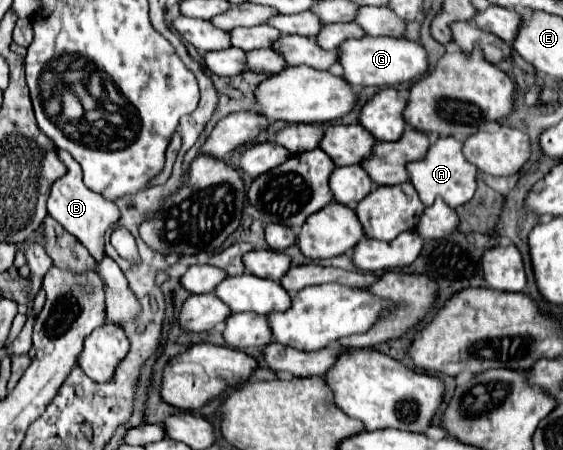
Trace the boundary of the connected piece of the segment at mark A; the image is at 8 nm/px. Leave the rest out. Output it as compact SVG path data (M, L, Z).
M440 137L434 145L430 145L428 155L422 161L414 161L408 165L410 183L416 187L420 201L424 205L432 205L434 199L444 199L446 205L458 207L472 199L476 191L476 173L478 169L466 161L462 155L462 141L454 137Z

